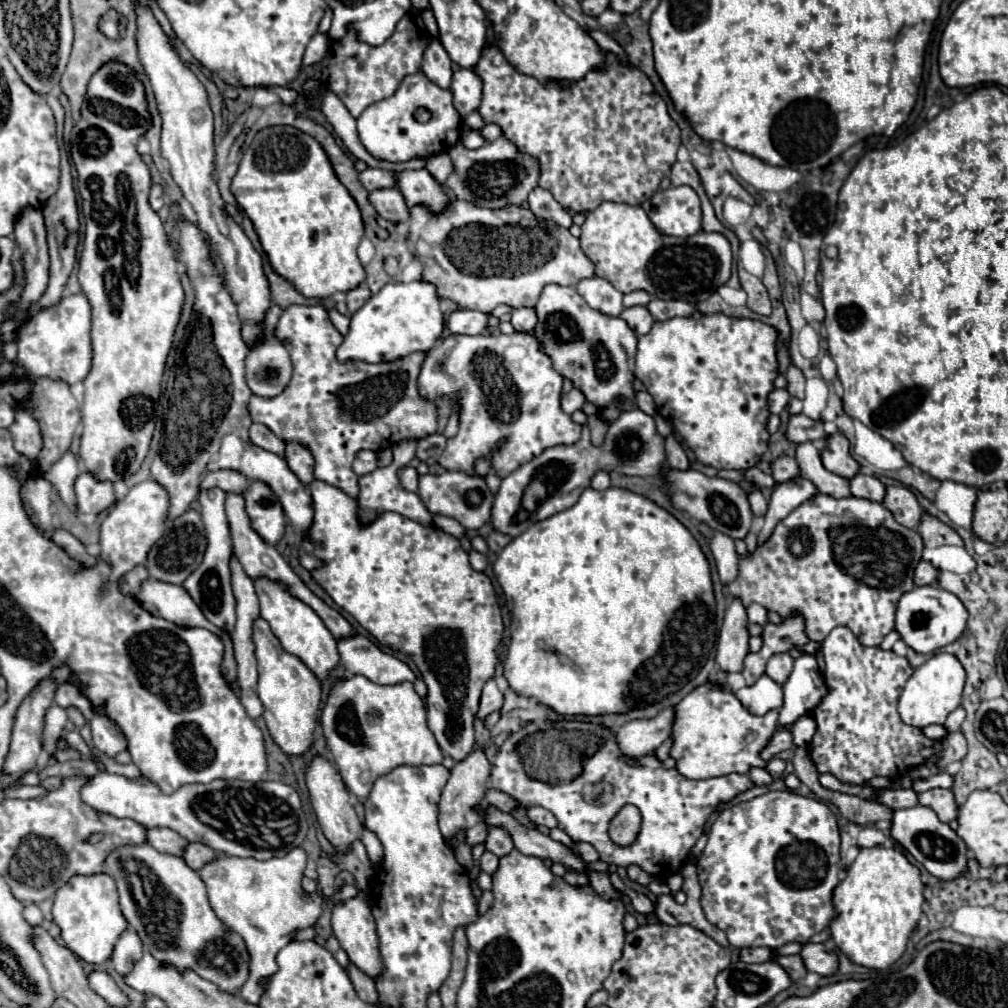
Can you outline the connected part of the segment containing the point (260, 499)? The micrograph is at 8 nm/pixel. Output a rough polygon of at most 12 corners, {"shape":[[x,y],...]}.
{"shape":[[263,482],[245,494],[251,528],[277,544],[285,532],[285,514]]}

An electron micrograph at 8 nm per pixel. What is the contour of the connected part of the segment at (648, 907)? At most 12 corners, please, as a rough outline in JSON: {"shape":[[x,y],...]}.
{"shape":[[631,892],[631,906],[637,914],[647,916],[655,910],[649,896]]}

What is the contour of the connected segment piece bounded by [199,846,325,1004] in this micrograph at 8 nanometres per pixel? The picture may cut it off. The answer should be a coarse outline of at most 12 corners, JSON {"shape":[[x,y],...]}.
{"shape":[[217,852],[199,870],[211,908],[251,954],[259,1004],[277,952],[325,900],[301,888],[307,854]]}

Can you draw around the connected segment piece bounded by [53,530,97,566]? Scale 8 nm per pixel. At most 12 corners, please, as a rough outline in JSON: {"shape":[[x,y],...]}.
{"shape":[[57,530],[53,542],[59,544],[71,558],[95,566],[97,560],[85,552],[75,536]]}

